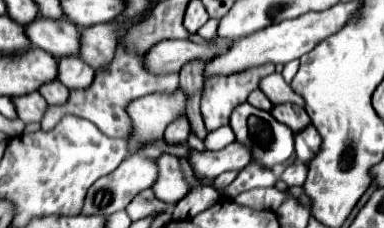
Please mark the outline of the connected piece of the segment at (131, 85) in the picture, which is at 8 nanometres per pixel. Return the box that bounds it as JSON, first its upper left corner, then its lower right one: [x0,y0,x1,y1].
[41,47,179,137]

